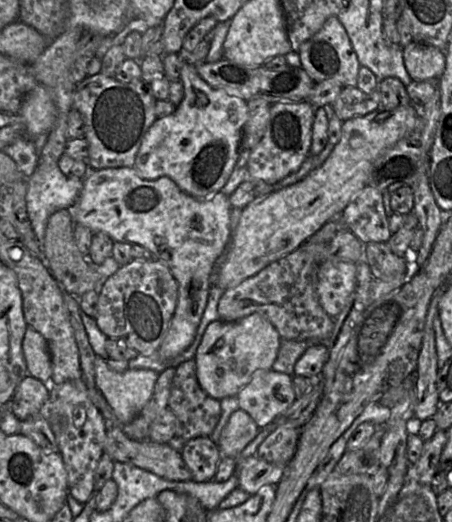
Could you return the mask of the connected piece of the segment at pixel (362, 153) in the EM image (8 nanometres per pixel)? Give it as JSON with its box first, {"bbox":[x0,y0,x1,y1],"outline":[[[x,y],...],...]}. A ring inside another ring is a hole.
{"bbox":[214,104,417,290],"outline":[[[411,104],[409,106],[398,106],[390,110],[377,109],[364,116],[357,116],[343,121],[340,138],[320,167],[311,171],[301,181],[259,197],[242,209],[238,225],[230,239],[230,251],[219,269],[214,285],[223,290],[237,286],[269,264],[294,251],[328,221],[335,218],[339,219],[346,205],[367,186],[368,177],[375,160],[386,149],[415,130],[417,120],[417,108]]]}

